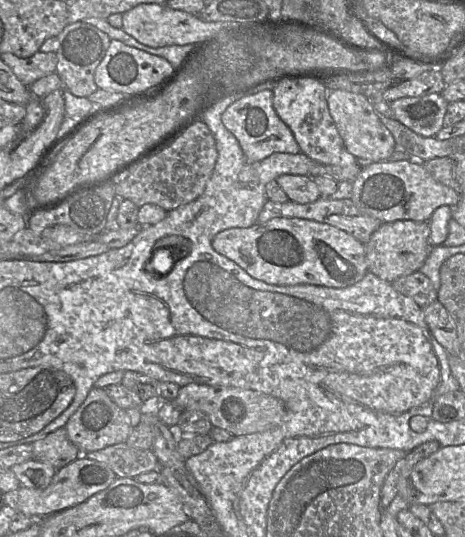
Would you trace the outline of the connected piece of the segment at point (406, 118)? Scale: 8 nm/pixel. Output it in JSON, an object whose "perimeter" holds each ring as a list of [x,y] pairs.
{"perimeter":[[[441,93],[403,97],[390,103],[395,119],[423,137],[435,137],[444,127],[448,105]]]}

